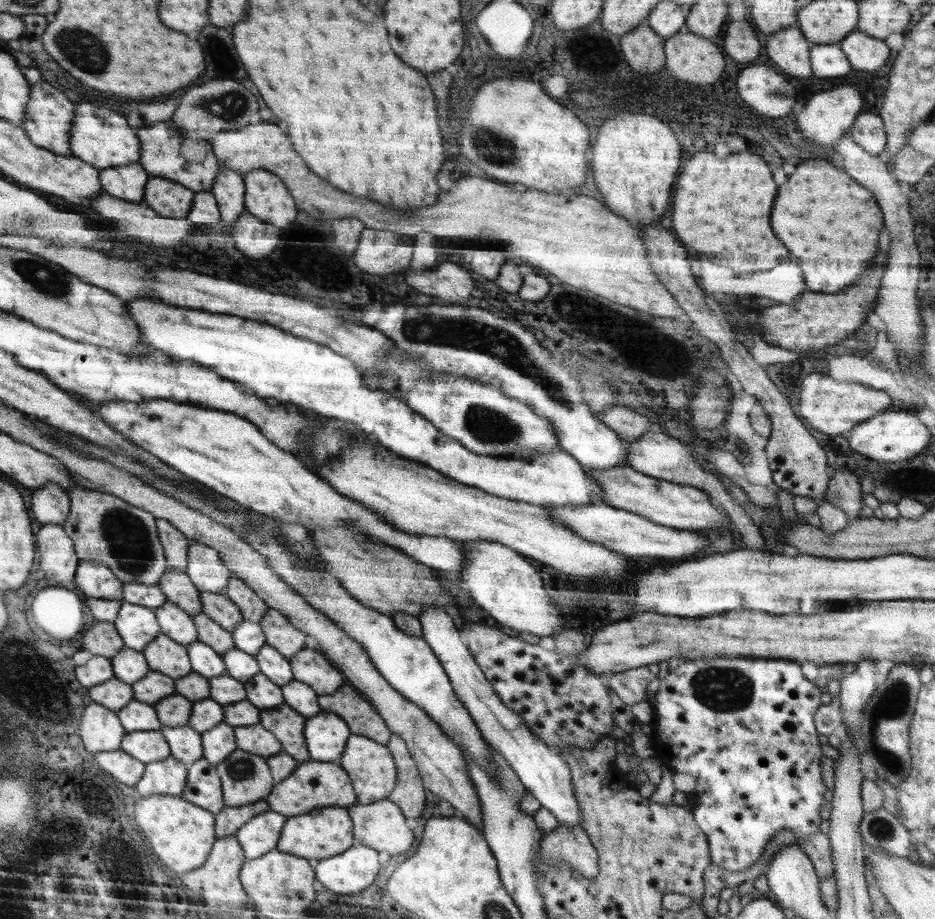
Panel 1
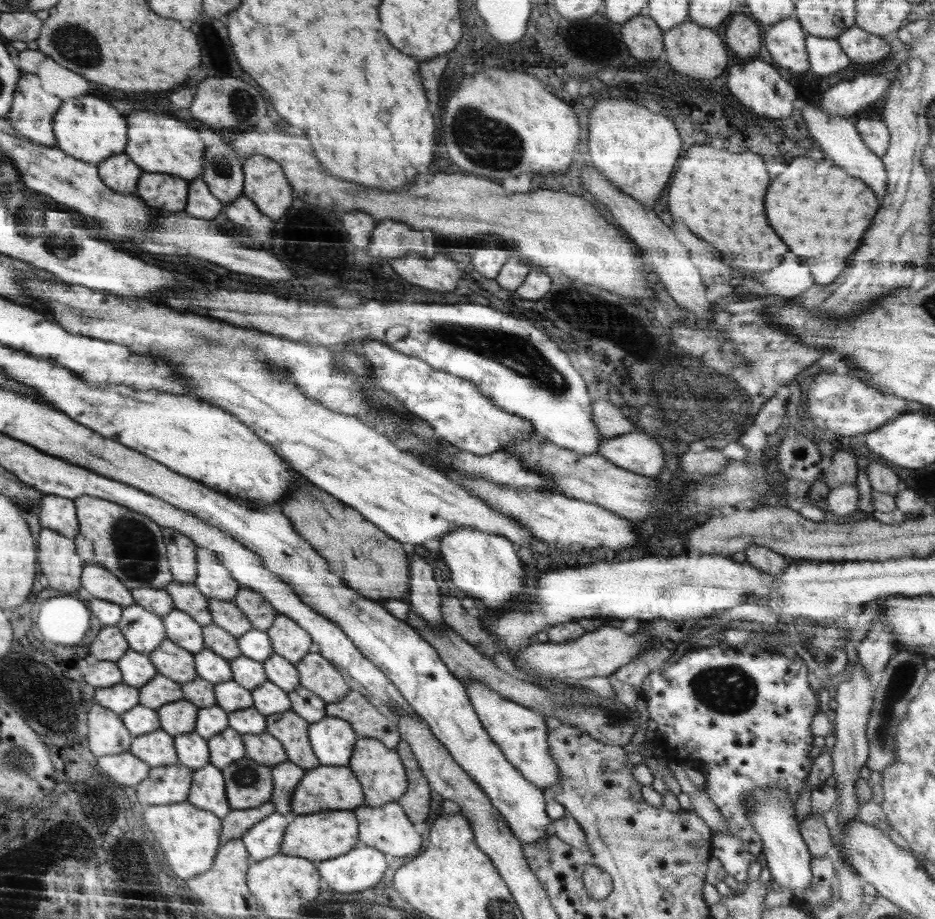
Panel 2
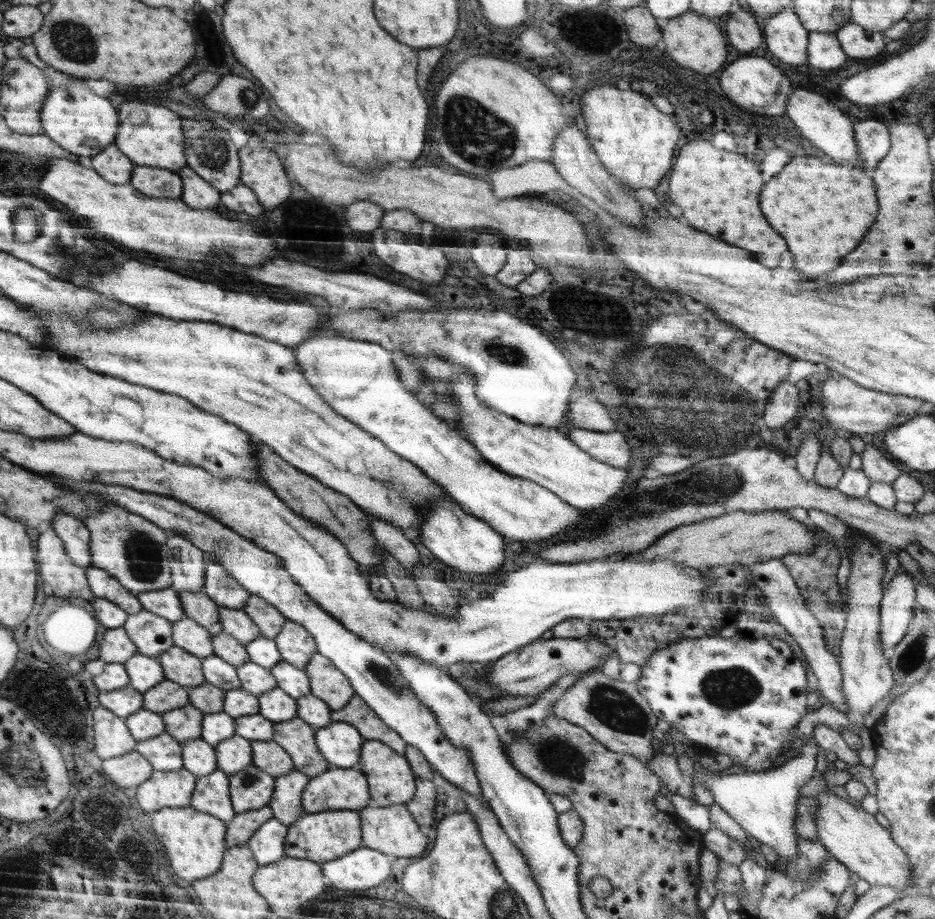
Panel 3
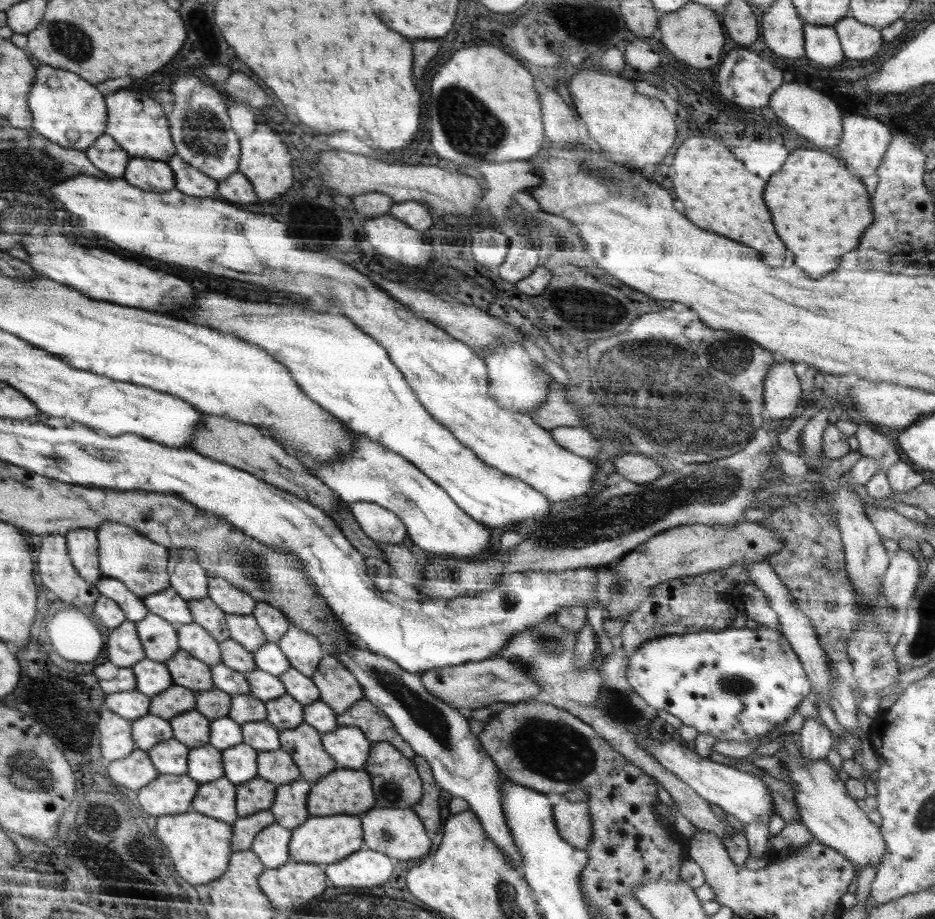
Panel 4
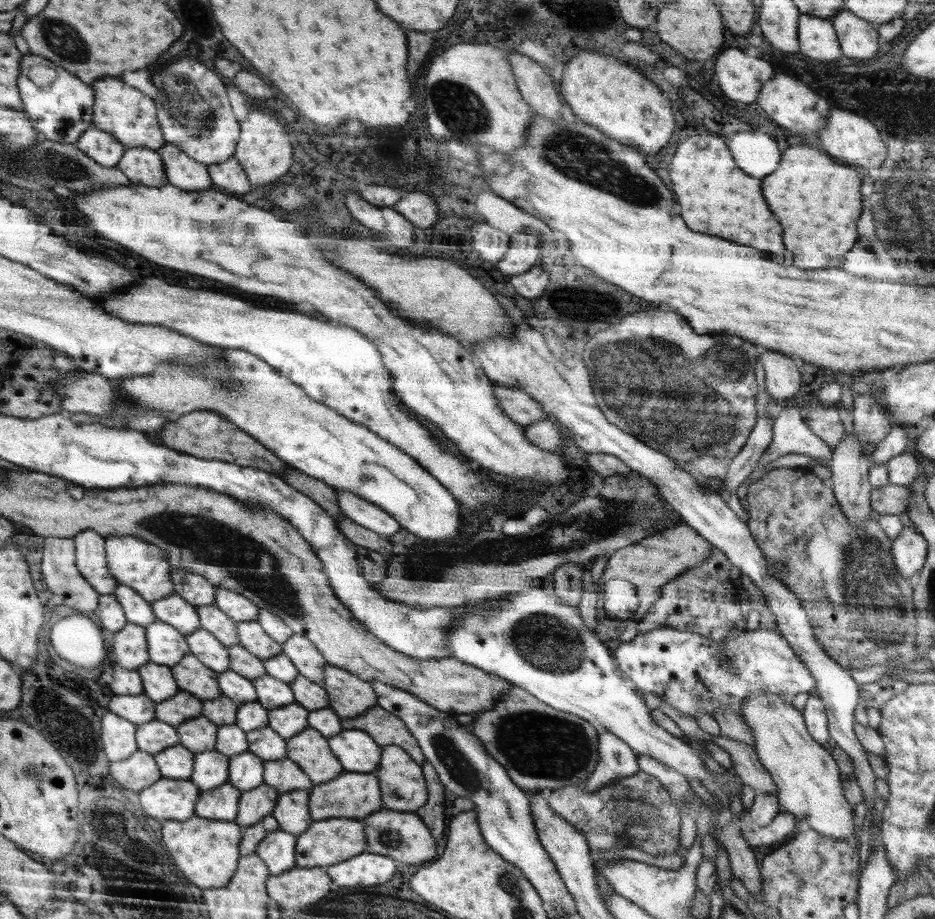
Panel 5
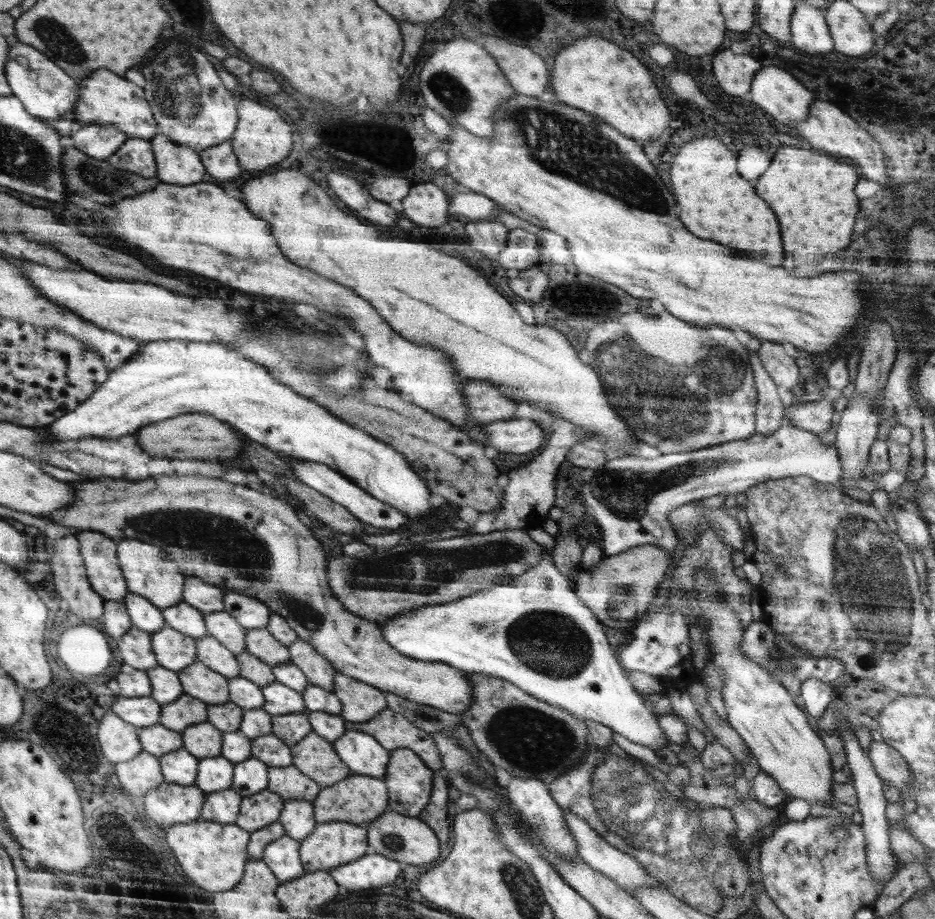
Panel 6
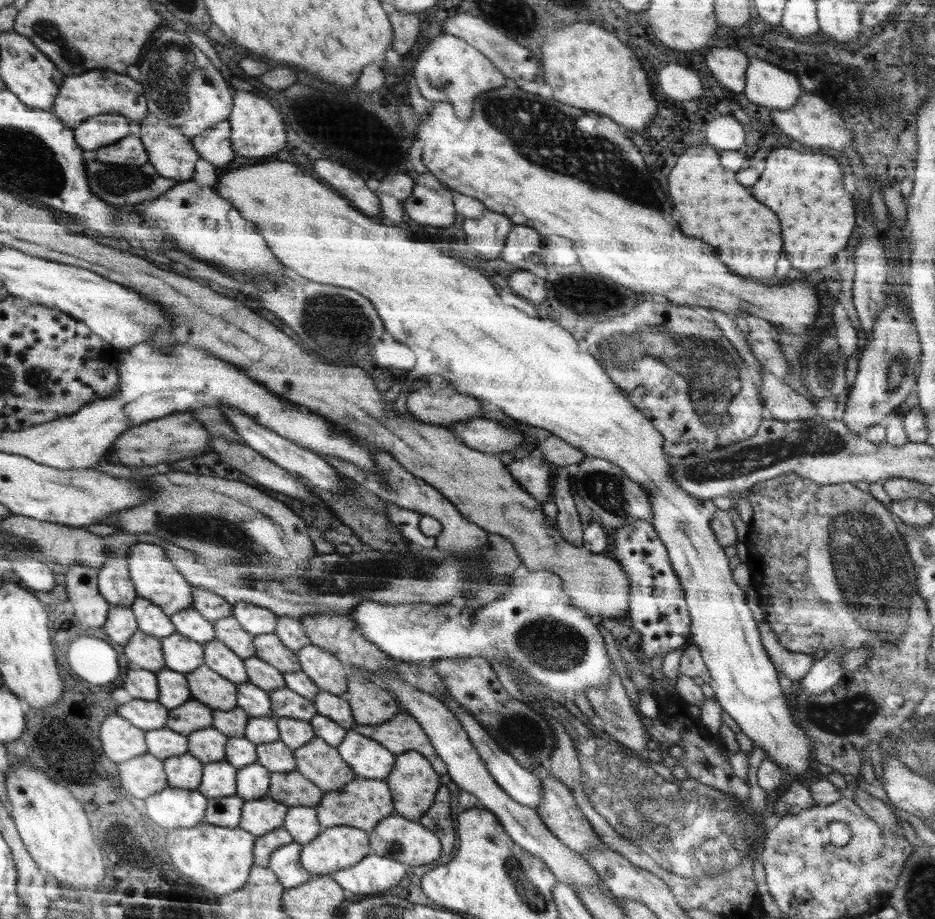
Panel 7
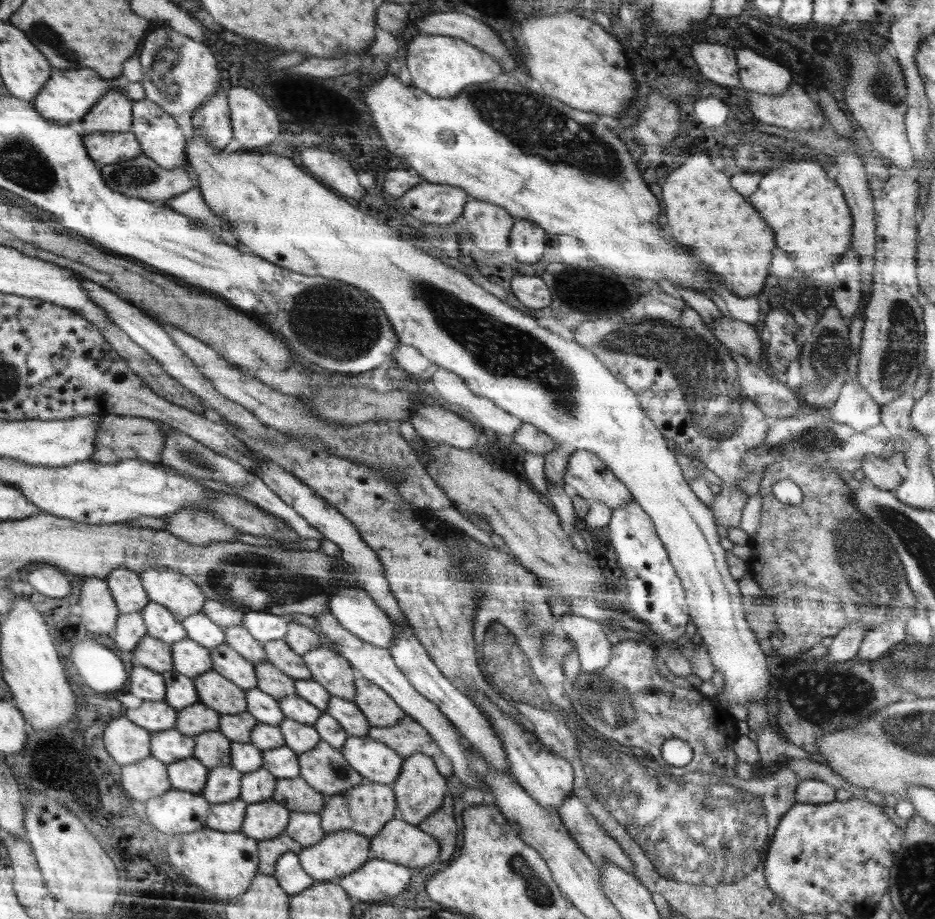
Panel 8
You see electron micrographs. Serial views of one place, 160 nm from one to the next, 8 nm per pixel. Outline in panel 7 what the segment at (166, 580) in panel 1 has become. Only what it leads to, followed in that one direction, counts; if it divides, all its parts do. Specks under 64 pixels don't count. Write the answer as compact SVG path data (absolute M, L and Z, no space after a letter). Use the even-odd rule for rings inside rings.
M228 616L212 624L216 639L226 643L243 659L255 656L253 636L246 632L234 616Z

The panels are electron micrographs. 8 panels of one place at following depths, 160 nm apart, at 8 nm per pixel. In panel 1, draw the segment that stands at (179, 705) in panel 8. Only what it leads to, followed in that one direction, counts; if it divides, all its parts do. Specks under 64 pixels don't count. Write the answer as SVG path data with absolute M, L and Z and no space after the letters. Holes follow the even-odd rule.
M123 648L110 660L113 675L125 683L134 684L151 671L143 652L132 648Z

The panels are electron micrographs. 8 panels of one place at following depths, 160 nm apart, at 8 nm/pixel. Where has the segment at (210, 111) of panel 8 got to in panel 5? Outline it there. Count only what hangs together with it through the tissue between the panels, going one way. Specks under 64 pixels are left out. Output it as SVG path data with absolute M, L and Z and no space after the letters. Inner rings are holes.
M235 157L230 158L228 162L210 165L209 171L217 190L227 192L231 196L250 192L252 183Z

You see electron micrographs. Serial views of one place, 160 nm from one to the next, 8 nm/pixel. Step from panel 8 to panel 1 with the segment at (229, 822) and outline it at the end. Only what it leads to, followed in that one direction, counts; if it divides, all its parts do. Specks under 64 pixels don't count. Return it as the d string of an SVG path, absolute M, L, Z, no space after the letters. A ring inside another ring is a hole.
M202 757L188 765L188 769L188 781L181 794L182 798L214 814L224 810L224 787L217 767Z

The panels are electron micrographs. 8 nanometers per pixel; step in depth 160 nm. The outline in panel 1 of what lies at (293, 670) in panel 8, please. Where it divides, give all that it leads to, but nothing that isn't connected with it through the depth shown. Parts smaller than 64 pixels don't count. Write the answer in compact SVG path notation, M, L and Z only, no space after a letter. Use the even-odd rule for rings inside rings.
M212 592L199 593L201 612L224 628L224 630L232 632L244 620L238 606L224 594Z

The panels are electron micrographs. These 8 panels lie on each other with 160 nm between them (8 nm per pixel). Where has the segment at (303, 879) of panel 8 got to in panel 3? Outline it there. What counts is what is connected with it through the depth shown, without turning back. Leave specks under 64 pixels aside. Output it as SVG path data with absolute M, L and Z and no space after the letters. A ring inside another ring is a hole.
M272 817L250 837L246 846L253 852L258 864L264 866L285 857L284 839L287 837L288 827Z

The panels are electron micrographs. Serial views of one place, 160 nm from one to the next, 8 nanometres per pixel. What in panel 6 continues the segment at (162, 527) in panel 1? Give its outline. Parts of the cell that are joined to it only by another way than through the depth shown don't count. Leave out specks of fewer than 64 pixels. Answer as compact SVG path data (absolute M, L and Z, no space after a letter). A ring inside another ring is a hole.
M196 576L184 578L184 602L197 608L204 617L216 611L224 611L224 592L212 583L206 583Z

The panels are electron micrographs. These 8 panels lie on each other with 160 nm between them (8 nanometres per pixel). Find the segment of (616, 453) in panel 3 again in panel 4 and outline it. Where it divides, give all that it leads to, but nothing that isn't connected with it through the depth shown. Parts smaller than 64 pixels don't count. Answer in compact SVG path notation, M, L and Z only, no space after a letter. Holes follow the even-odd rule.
M561 426L550 431L552 438L560 446L578 456L592 459L602 450L602 442L584 427Z

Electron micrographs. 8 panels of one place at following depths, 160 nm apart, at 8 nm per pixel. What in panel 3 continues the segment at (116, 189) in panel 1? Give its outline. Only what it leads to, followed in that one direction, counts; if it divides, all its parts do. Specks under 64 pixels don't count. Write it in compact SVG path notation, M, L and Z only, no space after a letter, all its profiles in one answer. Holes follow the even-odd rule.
M115 145L106 146L98 156L87 161L102 178L111 183L126 184L132 180L136 164Z

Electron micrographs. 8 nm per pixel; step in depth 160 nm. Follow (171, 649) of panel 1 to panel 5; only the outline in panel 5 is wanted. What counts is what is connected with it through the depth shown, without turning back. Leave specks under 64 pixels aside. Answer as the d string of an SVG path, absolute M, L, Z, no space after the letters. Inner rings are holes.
M190 652L171 667L171 675L181 691L190 692L202 702L220 697L218 672L207 667Z

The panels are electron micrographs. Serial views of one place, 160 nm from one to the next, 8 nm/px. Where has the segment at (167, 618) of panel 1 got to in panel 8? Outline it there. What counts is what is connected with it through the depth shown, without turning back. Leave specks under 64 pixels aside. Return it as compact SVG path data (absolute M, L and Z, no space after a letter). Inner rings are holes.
M225 642L210 649L210 652L214 671L225 675L230 682L237 683L245 692L250 691L251 688L257 688L258 678L253 662L238 654Z

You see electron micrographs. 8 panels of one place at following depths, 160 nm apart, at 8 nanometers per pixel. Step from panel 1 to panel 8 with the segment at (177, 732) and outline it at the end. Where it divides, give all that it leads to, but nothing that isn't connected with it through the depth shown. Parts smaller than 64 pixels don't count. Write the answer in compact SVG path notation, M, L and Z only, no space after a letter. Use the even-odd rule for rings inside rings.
M233 766L209 769L205 787L200 792L211 804L230 802L240 796L243 773Z

